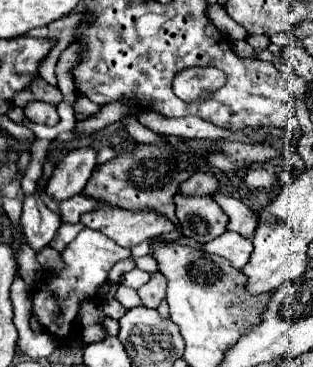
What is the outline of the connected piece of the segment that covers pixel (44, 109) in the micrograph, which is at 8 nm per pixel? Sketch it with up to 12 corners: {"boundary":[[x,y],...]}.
{"boundary":[[30,102],[24,108],[28,120],[56,126],[56,106]]}

